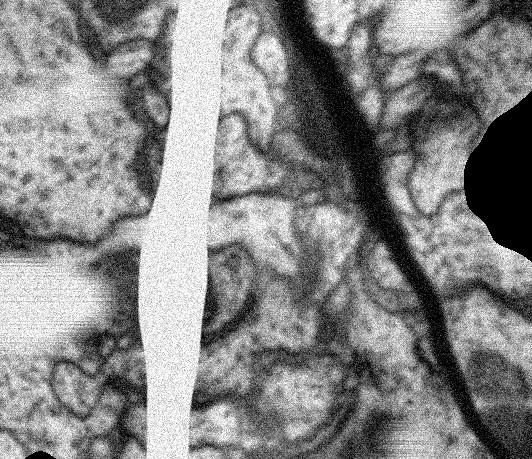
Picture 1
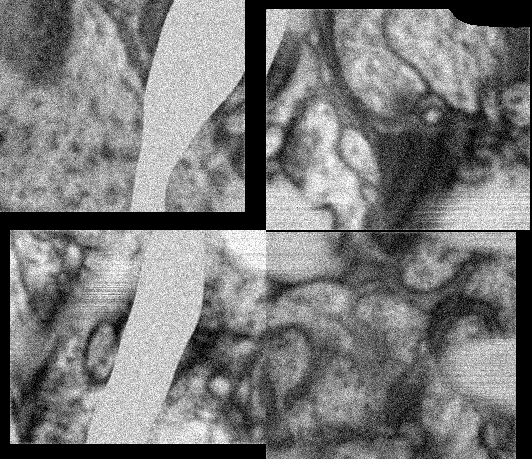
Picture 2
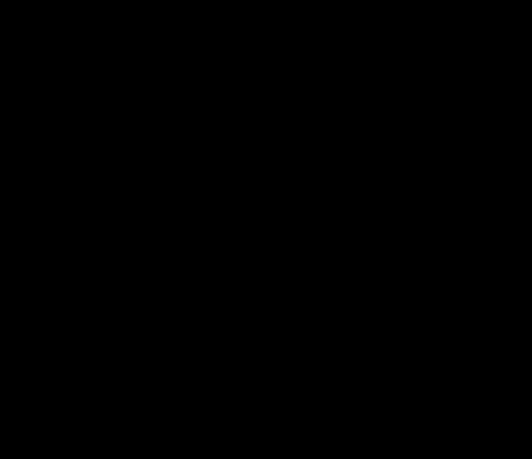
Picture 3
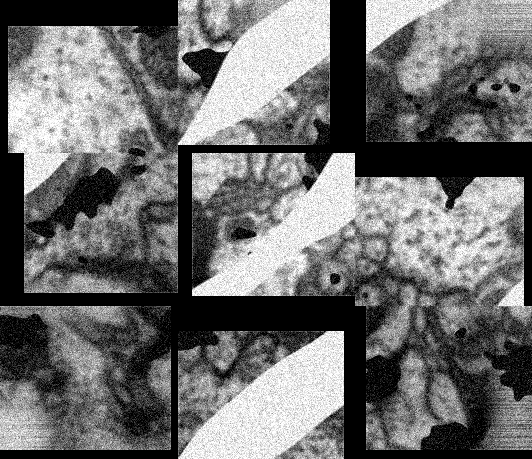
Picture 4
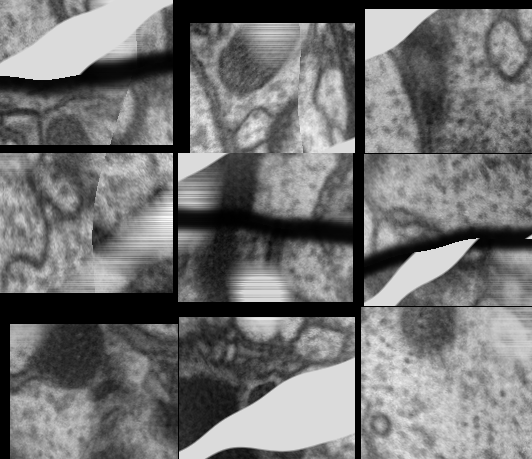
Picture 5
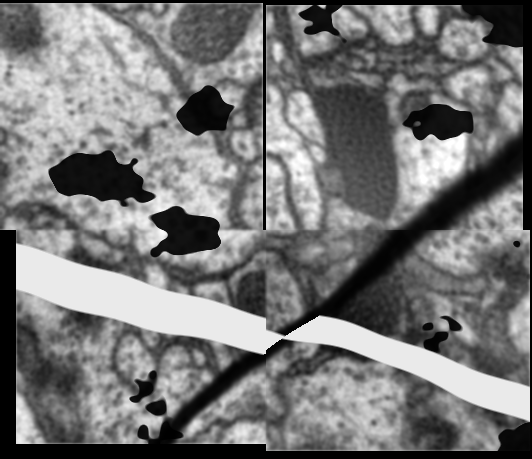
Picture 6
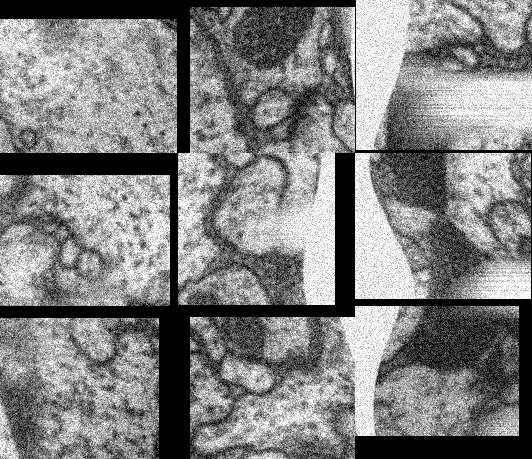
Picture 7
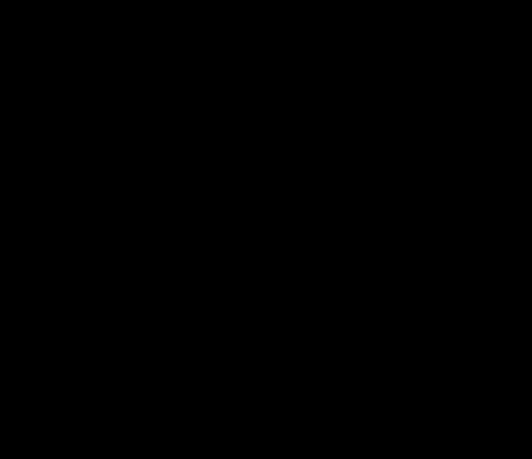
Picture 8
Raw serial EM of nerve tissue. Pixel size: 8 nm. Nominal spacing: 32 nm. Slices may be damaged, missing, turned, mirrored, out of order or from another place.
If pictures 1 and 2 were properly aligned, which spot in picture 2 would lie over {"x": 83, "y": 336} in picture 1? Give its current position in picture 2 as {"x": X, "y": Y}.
{"x": 235, "y": 426}

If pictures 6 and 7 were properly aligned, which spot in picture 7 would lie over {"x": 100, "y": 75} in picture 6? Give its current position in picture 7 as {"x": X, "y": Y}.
{"x": 139, "y": 80}

